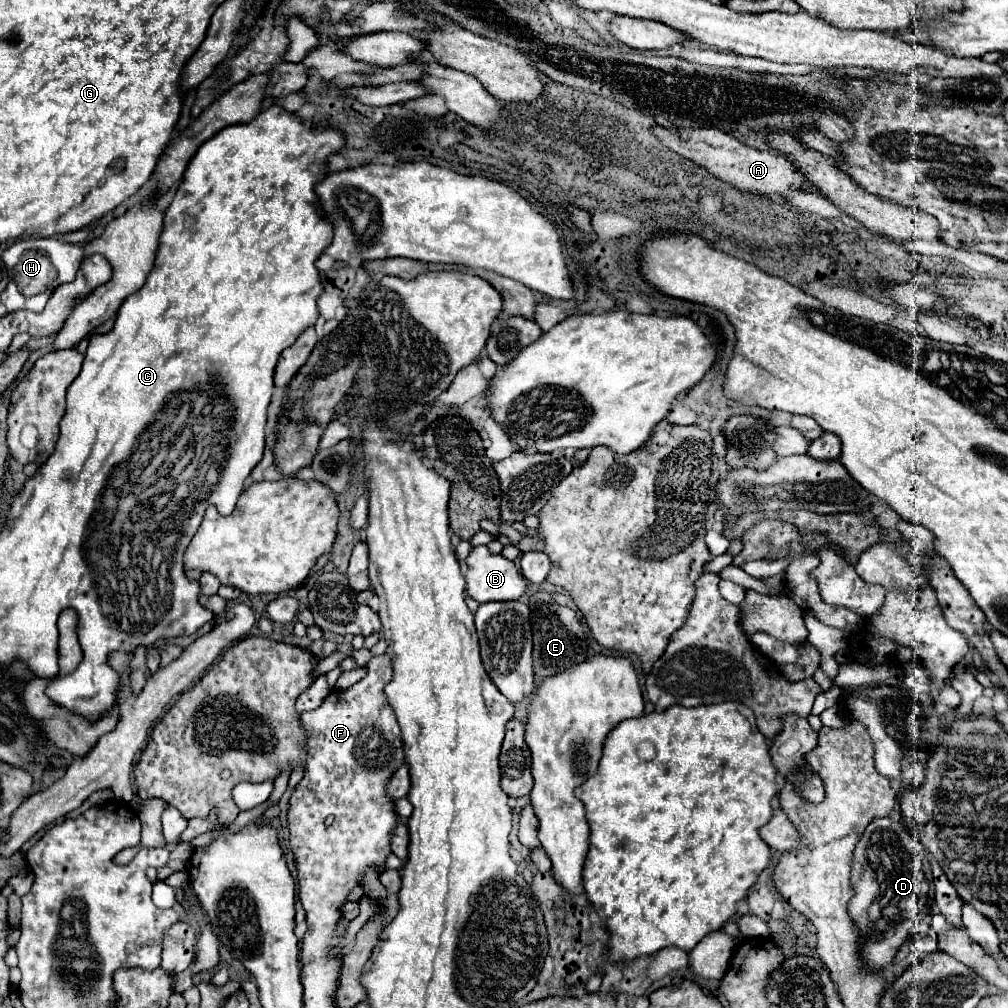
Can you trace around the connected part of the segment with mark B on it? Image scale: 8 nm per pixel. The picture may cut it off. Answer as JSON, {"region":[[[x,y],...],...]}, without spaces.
{"region":[[[476,546],[466,558],[466,592],[476,602],[520,600],[528,582],[514,562],[492,554],[486,546]]]}

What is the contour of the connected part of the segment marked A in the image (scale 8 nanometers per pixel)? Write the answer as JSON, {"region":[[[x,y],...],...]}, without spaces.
{"region":[[[652,126],[652,134],[664,142],[664,146],[668,146],[670,150],[674,150],[676,154],[704,166],[708,172],[712,172],[714,176],[718,176],[720,180],[734,184],[740,190],[748,190],[754,194],[762,194],[762,196],[772,196],[772,198],[784,198],[786,190],[794,190],[794,188],[810,188],[814,192],[814,188],[808,184],[808,180],[794,170],[794,166],[780,154],[772,152],[772,150],[756,150],[750,148],[742,142],[738,142],[736,138],[732,138],[732,134],[726,134],[724,130],[716,130],[716,128],[664,128],[664,126]]]}

